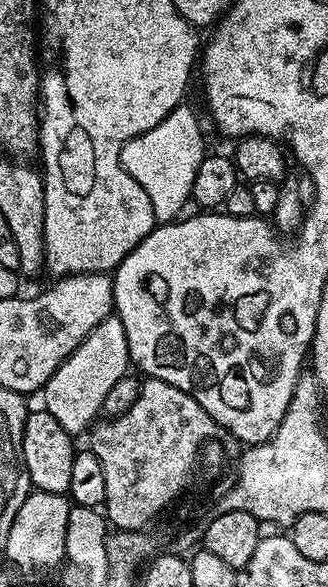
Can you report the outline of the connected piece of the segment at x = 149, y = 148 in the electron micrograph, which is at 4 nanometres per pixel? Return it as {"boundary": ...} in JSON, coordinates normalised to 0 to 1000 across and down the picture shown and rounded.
{"boundary":[[[527,193],[470,220],[384,242],[369,254],[366,278],[439,319],[476,376],[500,382],[527,378],[555,349],[582,341],[591,302],[625,266],[622,233],[601,199]]]}

